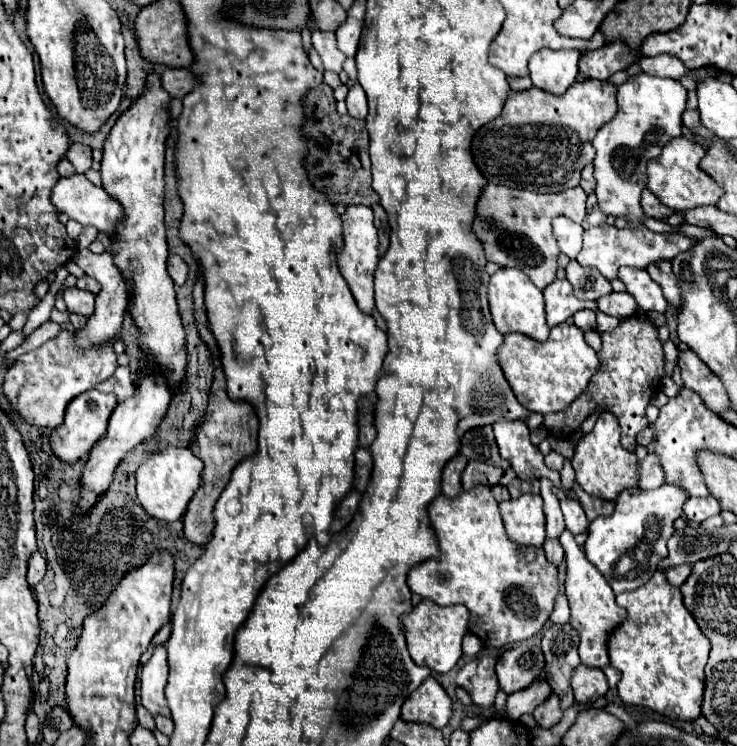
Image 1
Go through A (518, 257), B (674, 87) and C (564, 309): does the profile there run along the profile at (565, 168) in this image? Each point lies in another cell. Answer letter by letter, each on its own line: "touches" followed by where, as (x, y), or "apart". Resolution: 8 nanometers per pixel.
A: touches (532, 191)
B: touches (603, 125)
C: apart

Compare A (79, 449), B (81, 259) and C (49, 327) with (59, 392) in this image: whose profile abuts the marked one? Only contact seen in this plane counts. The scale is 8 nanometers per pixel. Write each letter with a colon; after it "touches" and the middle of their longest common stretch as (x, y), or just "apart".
A: touches (68, 403)
B: touches (88, 348)
C: touches (34, 348)

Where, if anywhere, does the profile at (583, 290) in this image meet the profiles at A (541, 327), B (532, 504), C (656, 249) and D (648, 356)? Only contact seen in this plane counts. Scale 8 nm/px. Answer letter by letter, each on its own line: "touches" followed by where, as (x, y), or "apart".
A: apart
B: apart
C: touches (593, 268)
D: apart

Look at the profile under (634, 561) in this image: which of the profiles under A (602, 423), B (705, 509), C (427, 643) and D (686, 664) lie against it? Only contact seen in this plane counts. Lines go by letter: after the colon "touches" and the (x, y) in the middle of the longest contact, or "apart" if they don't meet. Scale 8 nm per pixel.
A: touches (624, 490)
B: touches (684, 504)
C: apart
D: touches (637, 587)

